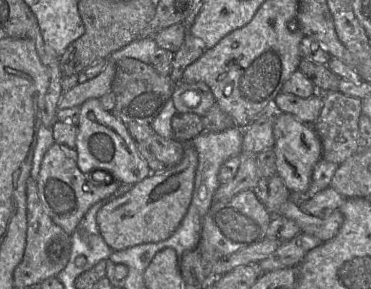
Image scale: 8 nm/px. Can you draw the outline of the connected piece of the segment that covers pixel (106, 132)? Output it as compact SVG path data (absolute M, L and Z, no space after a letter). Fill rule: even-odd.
M89 99L80 106L77 128L77 165L84 174L90 174L94 177L94 179L99 179L97 175L101 175L101 177L106 176L107 178L112 176L112 178L118 183L133 185L147 178L151 174L146 160L140 154L135 140L128 131L127 125L116 118L113 113L106 111L103 108L100 99Z

